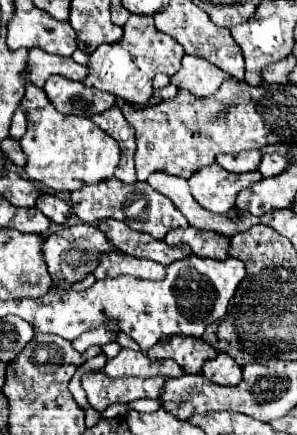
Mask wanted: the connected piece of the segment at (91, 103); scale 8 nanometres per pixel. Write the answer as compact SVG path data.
M50 76L44 84L44 90L50 102L56 106L56 110L62 114L90 116L96 112L104 112L116 102L114 94L88 88L82 82L66 80L62 76Z

